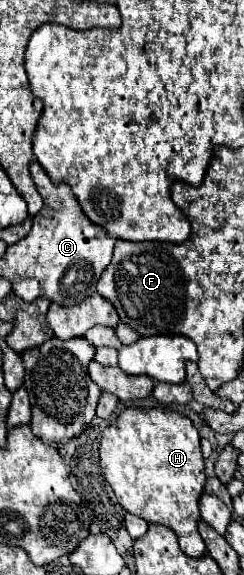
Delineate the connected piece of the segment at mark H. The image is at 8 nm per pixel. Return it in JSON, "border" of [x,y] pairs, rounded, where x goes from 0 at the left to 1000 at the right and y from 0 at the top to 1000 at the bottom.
{"border":[[[525,708],[410,767],[410,812],[484,875],[541,896],[697,917],[770,969],[828,969],[844,948],[811,927],[811,868],[836,857],[836,798],[820,757],[787,732],[689,711]]]}

